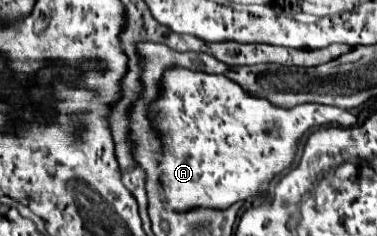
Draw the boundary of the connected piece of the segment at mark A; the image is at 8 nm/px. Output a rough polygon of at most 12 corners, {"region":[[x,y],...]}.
{"region":[[169,69],[151,105],[167,207],[267,189],[345,109],[275,107]]}

